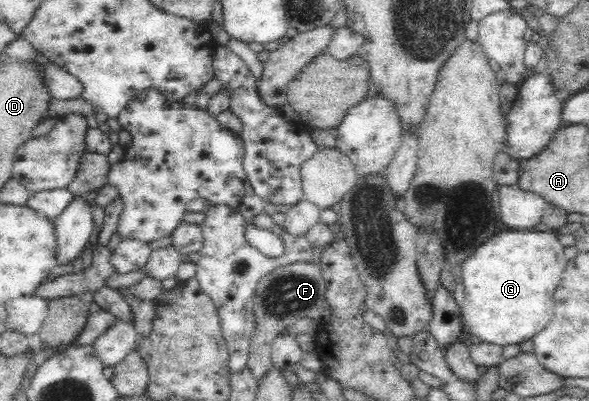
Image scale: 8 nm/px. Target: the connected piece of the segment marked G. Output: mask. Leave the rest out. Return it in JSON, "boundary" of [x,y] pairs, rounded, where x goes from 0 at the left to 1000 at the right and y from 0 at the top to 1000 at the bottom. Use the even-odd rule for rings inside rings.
{"boundary":[[[852,576],[815,611],[783,656],[788,741],[783,800],[806,848],[839,860],[876,860],[913,830],[934,800],[941,728],[964,643],[937,576]]]}

